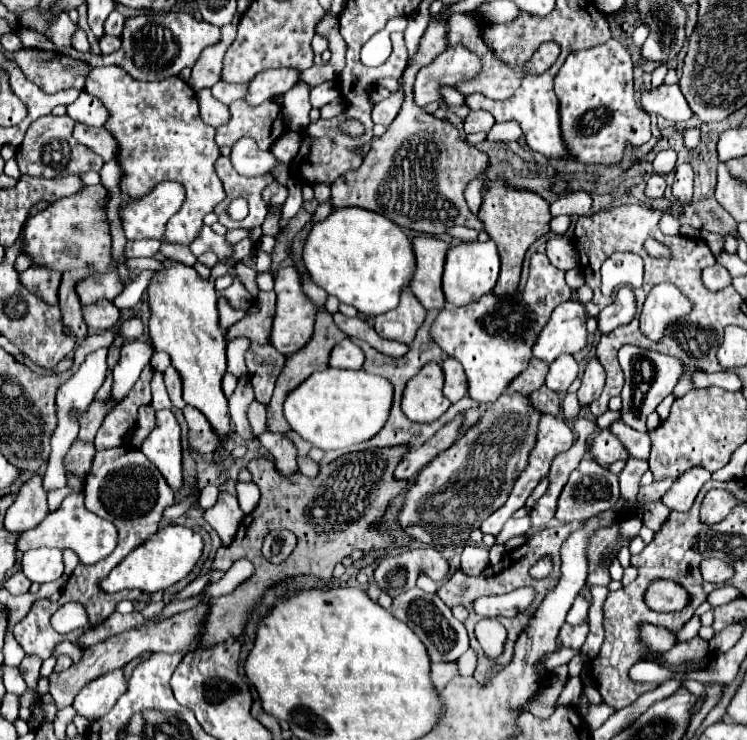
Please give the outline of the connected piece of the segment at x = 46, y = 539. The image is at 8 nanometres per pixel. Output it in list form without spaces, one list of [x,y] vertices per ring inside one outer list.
[[[67,474],[67,486],[73,488],[75,492],[71,492],[59,510],[55,512],[49,512],[45,516],[45,520],[35,526],[35,530],[27,530],[21,534],[19,542],[17,542],[17,550],[19,552],[27,552],[27,550],[33,550],[33,548],[41,548],[41,546],[47,546],[47,548],[59,548],[59,550],[73,550],[81,564],[95,564],[99,562],[101,558],[109,556],[115,546],[117,546],[117,530],[115,530],[115,524],[105,520],[105,518],[99,518],[97,514],[91,514],[87,508],[85,508],[85,502],[83,502],[83,480],[77,476],[77,474]]]

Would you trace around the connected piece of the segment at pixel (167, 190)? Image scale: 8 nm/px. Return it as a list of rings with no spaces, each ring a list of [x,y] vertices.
[[[161,182],[147,196],[121,204],[121,222],[127,240],[155,238],[165,234],[167,220],[181,208],[185,190],[177,182]]]

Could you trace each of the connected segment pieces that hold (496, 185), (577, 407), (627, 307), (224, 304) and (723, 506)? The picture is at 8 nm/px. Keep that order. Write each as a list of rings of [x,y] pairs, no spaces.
[[[489,182],[489,192],[485,194],[477,216],[483,222],[483,230],[497,244],[497,250],[501,256],[501,274],[499,274],[497,286],[493,288],[493,294],[499,294],[499,296],[515,294],[517,286],[519,286],[521,264],[523,264],[527,248],[537,238],[541,238],[549,232],[549,220],[551,220],[549,204],[533,192],[513,190],[513,188],[503,186],[501,182]]]
[[[567,394],[565,400],[563,400],[563,416],[567,420],[575,420],[581,412],[581,404],[577,402],[577,396],[575,394]]]
[[[623,287],[619,289],[615,301],[599,312],[599,316],[597,316],[599,332],[605,334],[605,332],[615,330],[621,324],[629,324],[633,320],[633,316],[635,316],[633,290]]]
[[[225,296],[219,298],[219,324],[221,324],[225,330],[227,330],[229,326],[233,326],[235,322],[239,322],[243,316],[245,316],[245,312],[233,308],[231,302],[229,302]]]
[[[709,490],[700,507],[700,519],[707,524],[715,524],[729,514],[729,492]]]

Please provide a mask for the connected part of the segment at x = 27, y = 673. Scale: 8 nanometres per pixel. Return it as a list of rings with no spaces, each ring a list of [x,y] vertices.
[[[25,656],[23,658],[23,662],[21,662],[21,674],[23,674],[23,678],[29,688],[37,688],[37,682],[41,678],[41,674],[39,674],[41,664],[43,664],[43,660],[37,658],[37,656]]]

